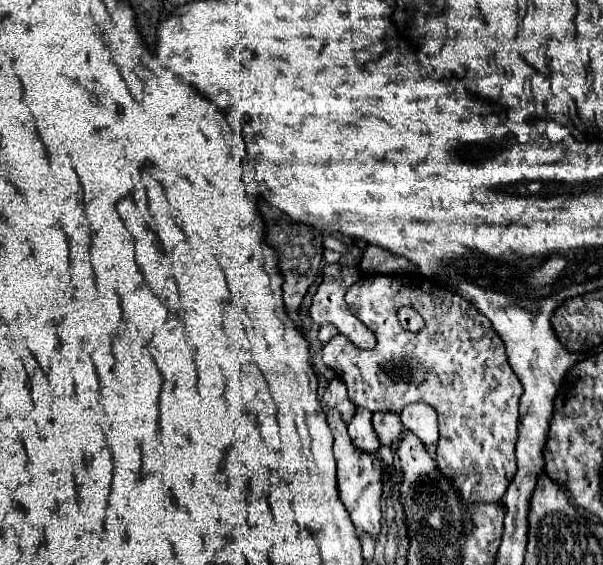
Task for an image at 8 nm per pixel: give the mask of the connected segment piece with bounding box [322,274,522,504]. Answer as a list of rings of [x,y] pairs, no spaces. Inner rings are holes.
[[[366,274],[346,290],[346,302],[351,312],[376,334],[376,348],[356,350],[354,346],[350,346],[346,336],[338,334],[332,342],[324,344],[324,364],[330,366],[346,384],[350,400],[360,408],[368,408],[370,412],[398,414],[410,402],[430,404],[438,412],[440,422],[436,462],[442,474],[456,484],[466,504],[500,502],[516,472],[514,446],[518,438],[518,400],[522,396],[522,386],[506,360],[504,342],[496,334],[488,318],[474,308],[474,304],[470,304],[456,292],[442,288],[434,280],[416,274],[394,276],[394,280],[380,280],[380,276],[394,274]],[[402,306],[410,306],[420,314],[424,314],[426,310],[426,316],[422,316],[424,328],[420,332],[406,332],[402,326],[398,326],[396,314]]]

